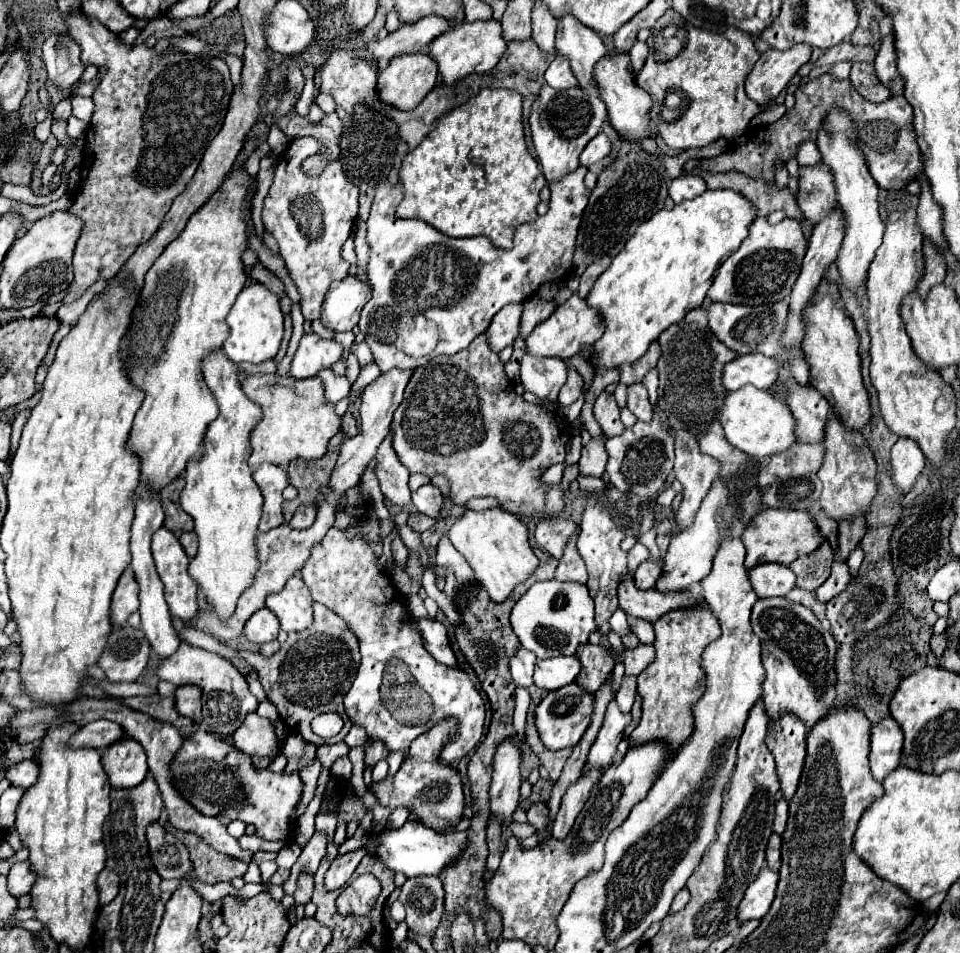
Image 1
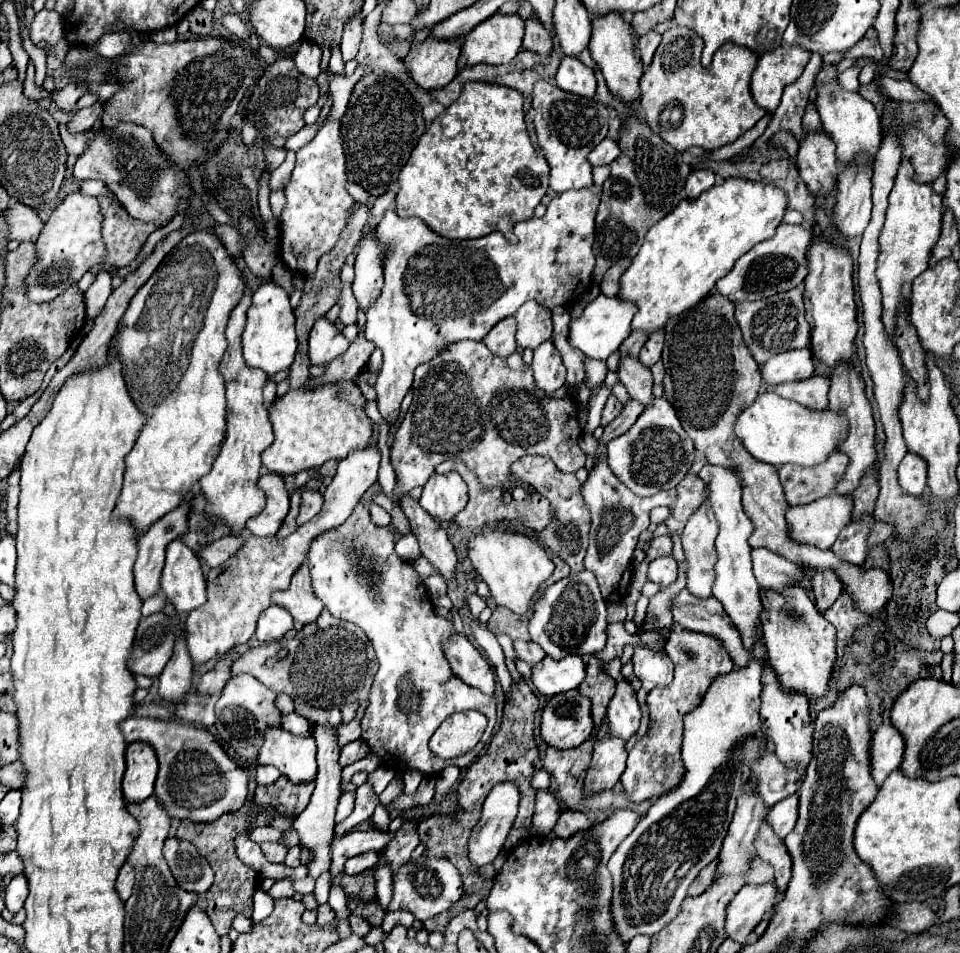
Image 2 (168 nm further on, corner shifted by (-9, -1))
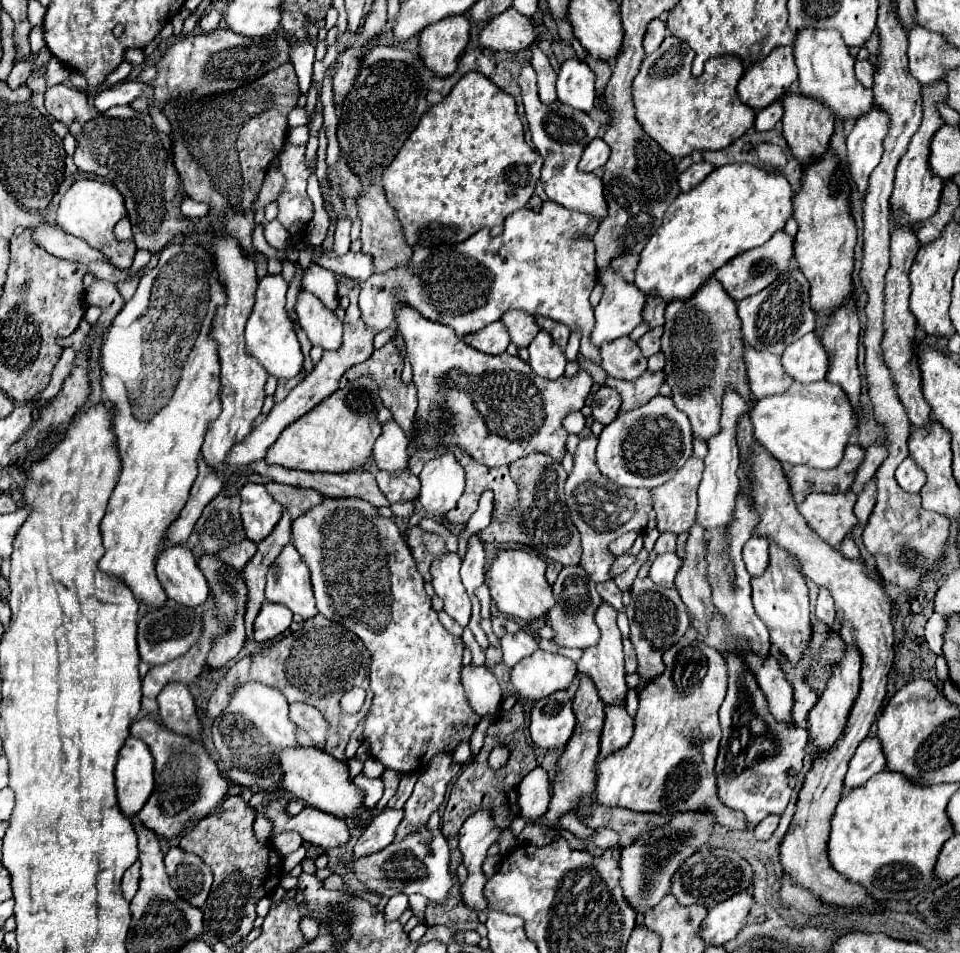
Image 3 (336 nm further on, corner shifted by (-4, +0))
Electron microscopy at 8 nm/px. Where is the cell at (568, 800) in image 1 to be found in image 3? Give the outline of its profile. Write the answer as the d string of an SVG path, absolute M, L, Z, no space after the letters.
M605 706L605 726L601 734L601 756L621 750L633 736L633 718L623 706Z

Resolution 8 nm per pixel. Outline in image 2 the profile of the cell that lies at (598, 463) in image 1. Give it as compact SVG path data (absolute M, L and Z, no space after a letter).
M634 399L628 401L628 403L624 405L622 413L620 413L610 425L604 427L604 435L598 439L598 445L600 445L600 447L606 447L606 443L610 443L612 439L624 435L624 433L636 423L638 415L640 415L644 409L646 409L646 407L644 407L642 403L638 403L638 401L634 401Z

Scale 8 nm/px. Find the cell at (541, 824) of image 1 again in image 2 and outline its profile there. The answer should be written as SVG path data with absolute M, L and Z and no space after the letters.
M564 809L562 813L560 813L560 817L558 817L558 821L556 821L556 825L554 825L554 835L558 835L558 837L570 837L570 835L574 835L576 831L580 831L580 829L588 829L588 827L592 827L592 819L588 817L588 815L584 815L584 813L580 813L580 811L568 811L568 809Z

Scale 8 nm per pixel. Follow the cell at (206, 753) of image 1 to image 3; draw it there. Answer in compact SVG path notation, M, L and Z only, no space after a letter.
M153 718L135 720L131 726L131 736L141 738L155 758L155 790L143 810L139 820L145 828L157 836L171 840L185 832L191 820L201 820L211 814L227 794L227 780L219 774L219 768L205 746L187 736L169 732L165 726L159 726Z

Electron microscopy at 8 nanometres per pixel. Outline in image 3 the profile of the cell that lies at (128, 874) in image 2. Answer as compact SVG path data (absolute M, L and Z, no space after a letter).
M135 862L123 876L123 882L121 882L121 888L123 888L123 896L125 900L131 902L131 898L137 894L137 888L139 888L139 868L141 864Z

